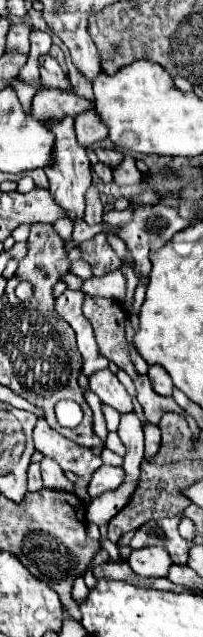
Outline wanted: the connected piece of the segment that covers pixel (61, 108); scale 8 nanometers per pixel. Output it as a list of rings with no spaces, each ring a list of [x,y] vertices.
[[[45,89],[33,97],[31,111],[37,121],[49,121],[49,119],[57,121],[65,115],[75,117],[81,111],[87,111],[91,107],[93,107],[91,101],[81,99],[75,93],[67,93],[67,91],[59,91],[59,89]]]

